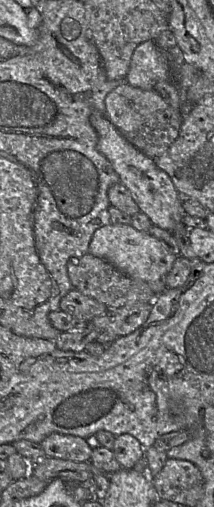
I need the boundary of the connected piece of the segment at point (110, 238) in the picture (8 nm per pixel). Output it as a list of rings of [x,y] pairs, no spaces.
[[[109,224],[97,229],[91,238],[88,252],[108,261],[129,277],[148,283],[157,294],[165,290],[165,277],[176,259],[148,232],[138,231],[125,224]]]

